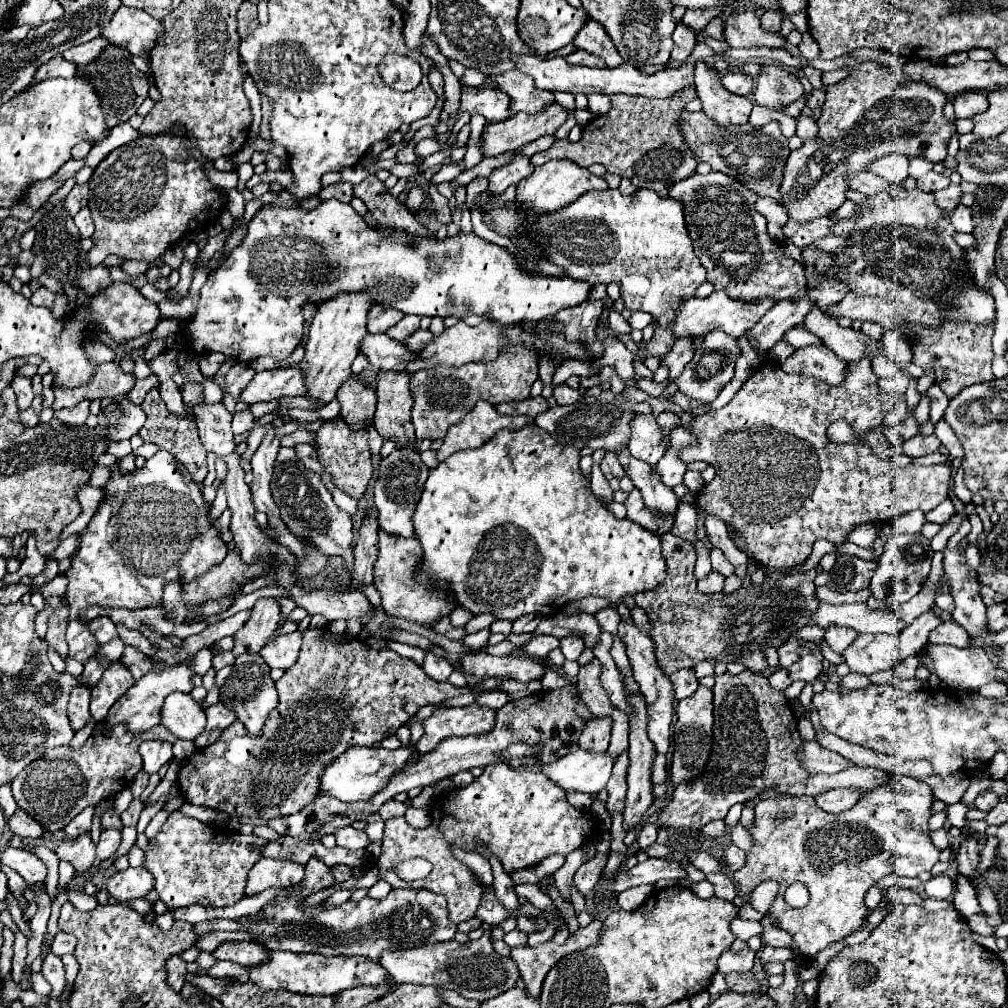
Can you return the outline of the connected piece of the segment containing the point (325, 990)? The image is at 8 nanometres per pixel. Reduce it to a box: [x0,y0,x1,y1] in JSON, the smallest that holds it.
[251,952,389,996]

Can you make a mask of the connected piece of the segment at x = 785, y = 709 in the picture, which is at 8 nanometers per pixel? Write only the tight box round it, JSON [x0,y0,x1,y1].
[659,672,889,830]

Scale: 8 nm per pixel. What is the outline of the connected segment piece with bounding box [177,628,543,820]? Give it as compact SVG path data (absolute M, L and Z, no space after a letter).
M307 628L303 634L303 646L297 662L285 670L285 674L275 682L279 692L279 706L269 714L263 728L263 736L251 736L243 724L233 722L225 728L217 742L197 748L183 760L179 772L179 792L189 804L219 808L229 814L245 818L275 818L285 814L295 814L303 806L311 804L319 794L319 776L323 768L339 756L349 746L373 746L395 734L397 728L407 724L407 720L427 704L441 704L461 694L479 694L491 690L507 692L509 700L533 696L541 692L541 680L533 682L515 682L515 680L495 680L487 678L475 686L455 688L449 682L431 680L419 664L409 658L399 656L391 650L373 650L355 636L349 634L331 634L327 628Z

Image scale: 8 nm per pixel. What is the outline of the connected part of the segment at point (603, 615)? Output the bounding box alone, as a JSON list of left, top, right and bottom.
[595,606,621,634]

